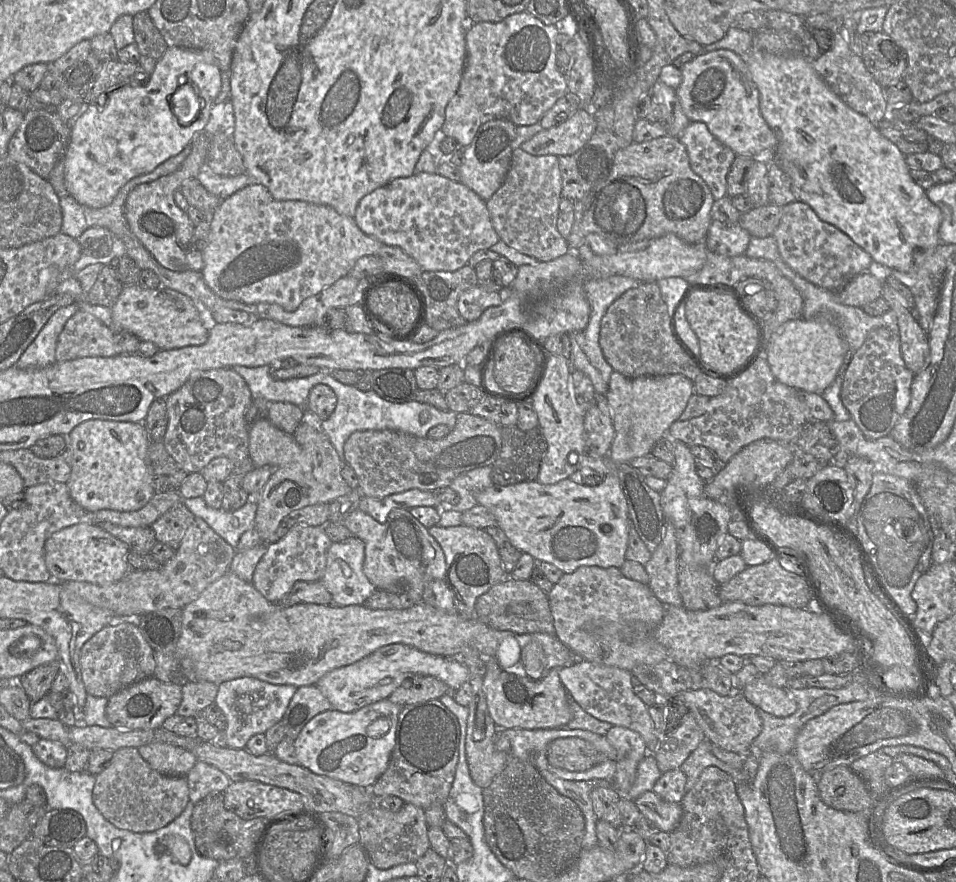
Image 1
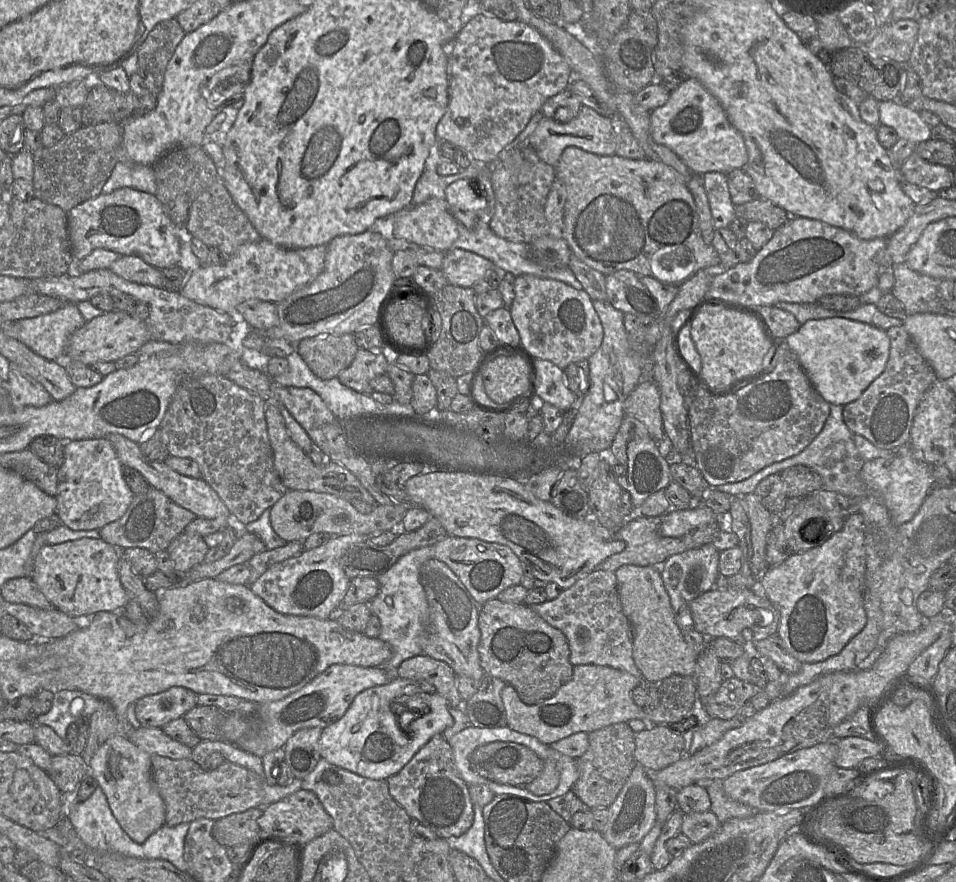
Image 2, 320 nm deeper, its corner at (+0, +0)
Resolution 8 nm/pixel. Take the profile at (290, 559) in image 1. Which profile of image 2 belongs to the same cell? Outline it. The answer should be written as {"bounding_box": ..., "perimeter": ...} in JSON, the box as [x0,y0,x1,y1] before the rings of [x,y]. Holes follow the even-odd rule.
{"bounding_box":[248,534,369,618],"perimeter":[[[348,534],[332,536],[323,545],[272,565],[248,587],[275,611],[298,617],[334,618],[340,607],[350,579],[346,576],[341,558],[353,545],[366,541],[369,536]]]}

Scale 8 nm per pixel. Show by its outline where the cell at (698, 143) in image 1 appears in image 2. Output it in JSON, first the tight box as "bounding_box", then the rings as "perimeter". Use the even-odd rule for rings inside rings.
{"bounding_box":[702,172,737,229],"perimeter":[[[708,172],[702,175],[704,188],[715,229],[728,228],[737,214],[732,203],[727,175],[721,172]]]}

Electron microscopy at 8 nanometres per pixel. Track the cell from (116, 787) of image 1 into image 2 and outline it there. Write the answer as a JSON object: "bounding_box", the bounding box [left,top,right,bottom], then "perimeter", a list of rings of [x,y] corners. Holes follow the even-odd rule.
{"bounding_box":[151,754,263,825],"perimeter":[[[151,754],[151,777],[166,809],[165,825],[205,817],[213,820],[259,807],[263,798],[262,779],[255,772],[238,764],[225,761],[214,770],[204,770],[193,759],[171,759]]]}

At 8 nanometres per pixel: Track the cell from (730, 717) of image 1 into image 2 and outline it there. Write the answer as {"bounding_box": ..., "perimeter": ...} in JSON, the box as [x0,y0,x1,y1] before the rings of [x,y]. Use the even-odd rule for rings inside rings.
{"bounding_box":[529,569,643,680],"perimeter":[[[595,569],[563,590],[555,599],[529,607],[566,636],[570,649],[569,660],[573,666],[607,666],[643,680],[632,656],[633,630],[622,610],[614,572]]]}

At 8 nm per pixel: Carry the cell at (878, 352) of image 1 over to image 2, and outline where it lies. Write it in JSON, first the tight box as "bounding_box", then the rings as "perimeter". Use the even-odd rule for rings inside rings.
{"bounding_box":[843,325,938,451],"perimeter":[[[903,325],[886,330],[890,353],[885,370],[855,401],[843,406],[843,419],[852,434],[861,435],[880,449],[896,451],[910,443],[915,412],[924,394],[938,379]]]}

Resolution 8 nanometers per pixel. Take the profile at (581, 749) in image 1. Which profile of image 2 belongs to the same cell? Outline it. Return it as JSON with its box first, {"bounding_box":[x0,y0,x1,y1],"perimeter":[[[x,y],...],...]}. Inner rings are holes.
{"bounding_box":[470,742,544,787],"perimeter":[[[492,742],[475,749],[470,762],[478,773],[494,782],[523,787],[538,778],[544,769],[543,760],[530,748],[514,742]]]}

